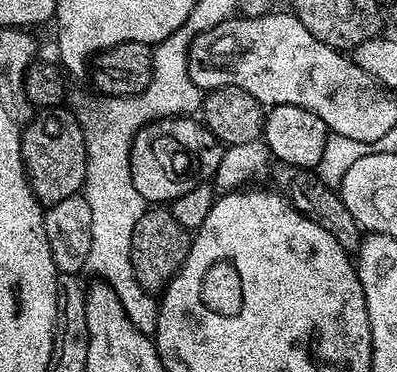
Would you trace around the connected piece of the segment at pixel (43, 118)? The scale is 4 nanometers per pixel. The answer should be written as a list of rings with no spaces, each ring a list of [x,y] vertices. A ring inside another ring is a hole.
[[[47,108],[42,112],[36,113],[39,114],[31,123],[24,125],[21,130],[21,156],[23,157],[23,169],[26,173],[28,182],[31,183],[31,191],[35,193],[35,198],[39,202],[40,206],[44,208],[50,208],[56,206],[61,200],[65,200],[69,196],[74,194],[79,194],[83,189],[83,177],[86,172],[86,142],[83,139],[83,130],[80,126],[79,119],[74,113],[70,114],[69,111],[63,110],[64,108]]]

